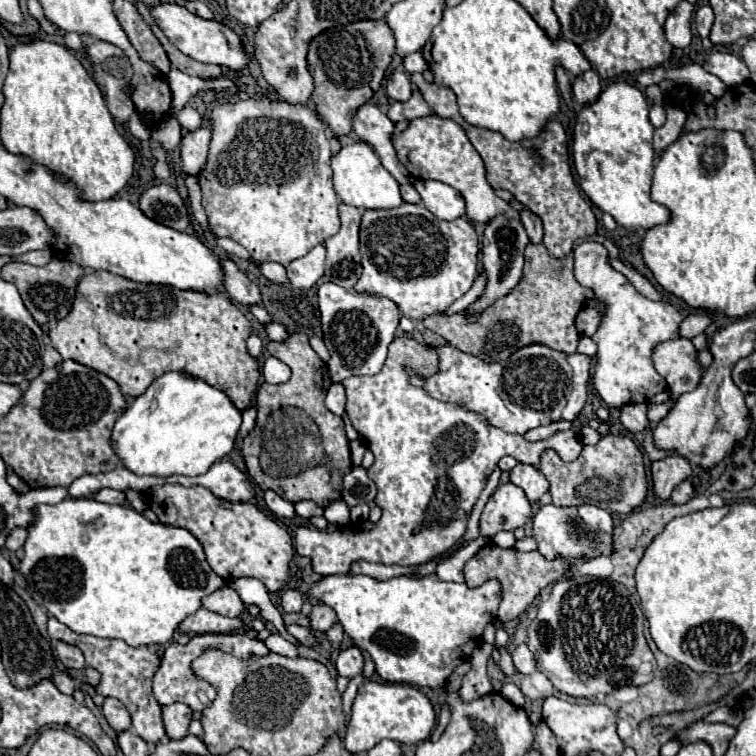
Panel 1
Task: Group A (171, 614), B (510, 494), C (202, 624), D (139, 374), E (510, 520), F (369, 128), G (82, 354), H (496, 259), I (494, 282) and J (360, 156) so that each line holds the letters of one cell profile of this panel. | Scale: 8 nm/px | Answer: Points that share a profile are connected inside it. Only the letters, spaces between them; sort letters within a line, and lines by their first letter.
A
B E
C
D G
F
H I
J

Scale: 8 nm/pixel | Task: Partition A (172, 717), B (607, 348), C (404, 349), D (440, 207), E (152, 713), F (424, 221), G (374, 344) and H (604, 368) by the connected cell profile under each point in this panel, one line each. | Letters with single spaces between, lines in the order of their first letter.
A
B H
C
D
E
F
G

